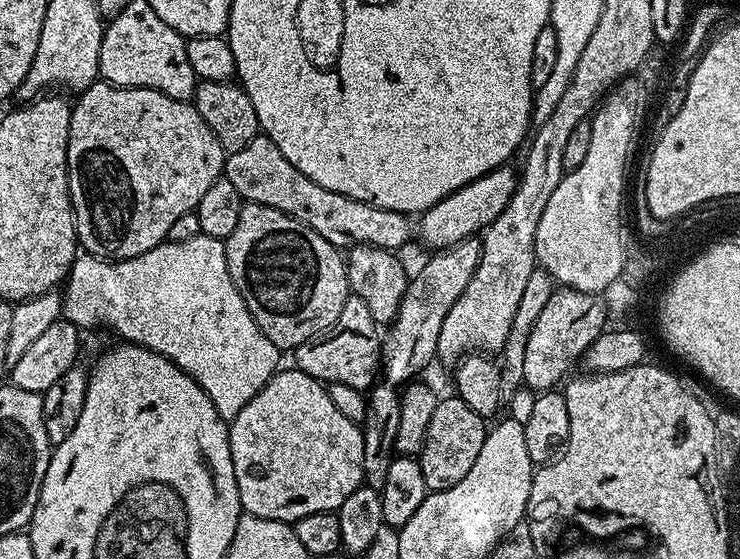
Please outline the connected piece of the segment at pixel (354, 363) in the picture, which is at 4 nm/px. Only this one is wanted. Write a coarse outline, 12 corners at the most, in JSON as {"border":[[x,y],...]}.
{"border":[[349,295],[328,329],[296,347],[294,364],[325,385],[368,390],[382,332]]}

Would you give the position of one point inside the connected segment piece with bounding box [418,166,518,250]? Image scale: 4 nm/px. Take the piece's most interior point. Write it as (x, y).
(467, 212)

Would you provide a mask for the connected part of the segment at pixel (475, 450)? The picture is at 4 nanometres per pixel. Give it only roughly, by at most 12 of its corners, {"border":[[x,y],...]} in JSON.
{"border":[[459,396],[437,403],[418,457],[429,492],[478,462],[485,417]]}

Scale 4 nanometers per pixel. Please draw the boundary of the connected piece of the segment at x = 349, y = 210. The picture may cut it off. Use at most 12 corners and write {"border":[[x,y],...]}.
{"border":[[263,134],[227,153],[241,200],[341,250],[400,250],[405,213],[318,186]]}

